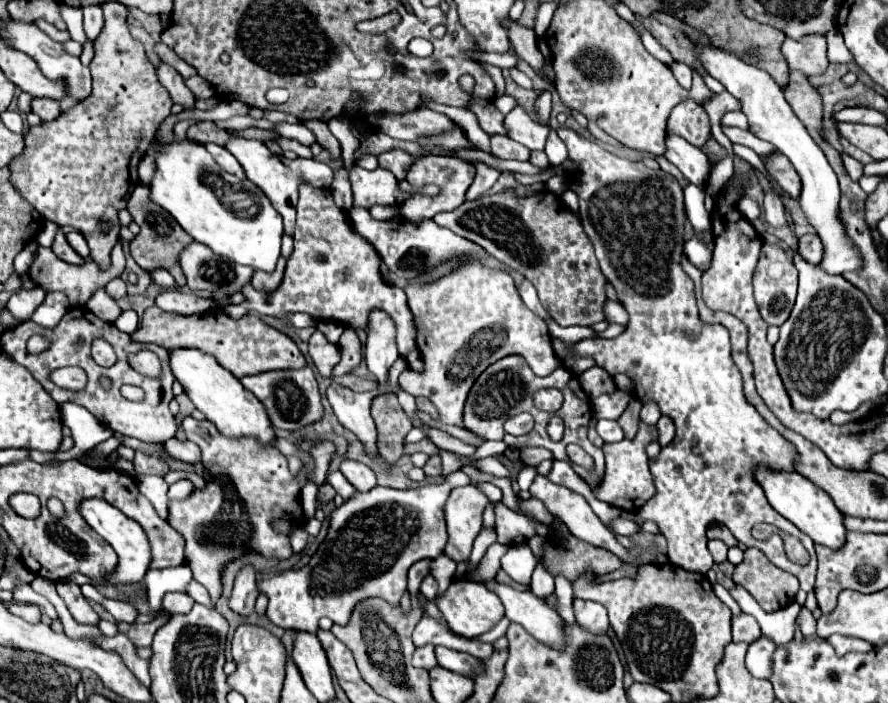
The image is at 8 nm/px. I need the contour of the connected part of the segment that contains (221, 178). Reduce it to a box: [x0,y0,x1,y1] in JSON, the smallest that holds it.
[151,137,283,273]

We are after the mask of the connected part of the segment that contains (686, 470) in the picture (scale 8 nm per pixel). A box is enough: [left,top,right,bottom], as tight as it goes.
[555,127,817,593]

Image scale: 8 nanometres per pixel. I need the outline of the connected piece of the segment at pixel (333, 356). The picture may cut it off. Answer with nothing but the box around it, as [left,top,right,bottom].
[309,329,339,377]

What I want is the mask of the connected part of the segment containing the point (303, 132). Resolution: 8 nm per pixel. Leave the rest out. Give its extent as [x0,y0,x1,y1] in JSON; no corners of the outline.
[277,121,315,145]

